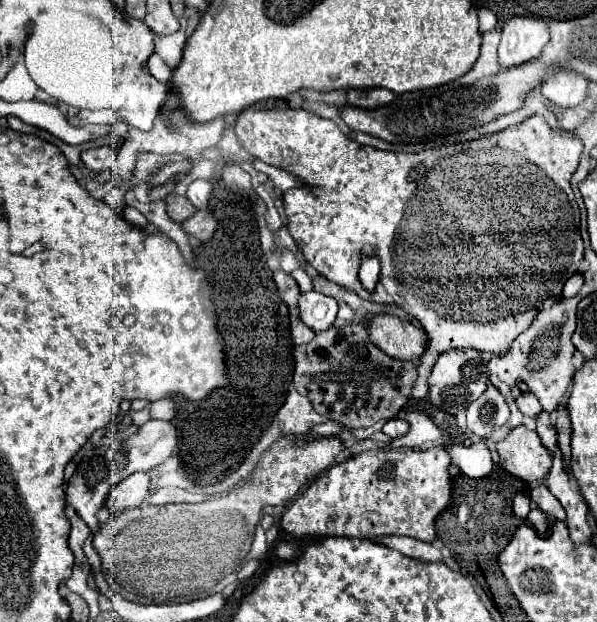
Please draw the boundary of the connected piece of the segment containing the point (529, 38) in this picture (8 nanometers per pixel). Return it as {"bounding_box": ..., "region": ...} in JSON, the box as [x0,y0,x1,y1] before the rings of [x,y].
{"bounding_box":[499,17,549,71],"region":[[[513,17],[501,29],[499,65],[501,71],[537,59],[549,43],[549,21],[535,17]]]}

